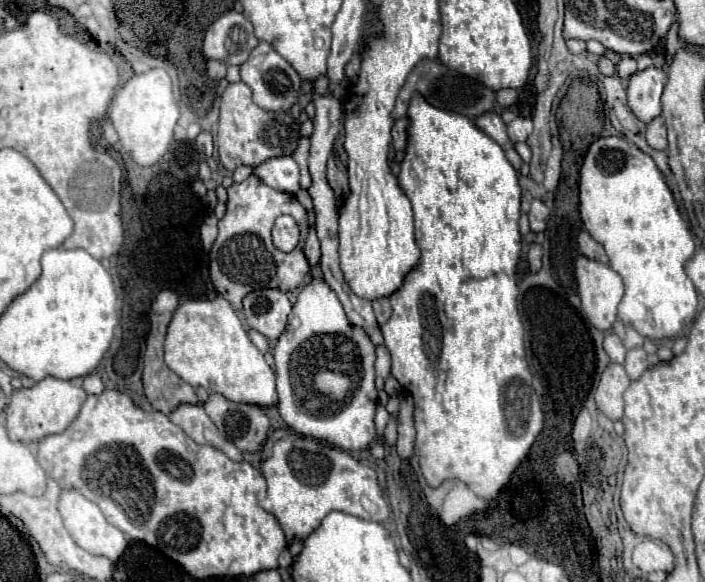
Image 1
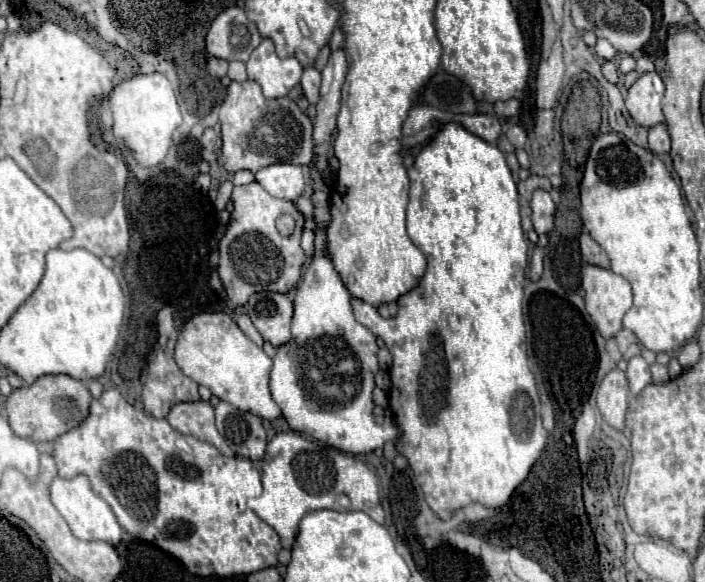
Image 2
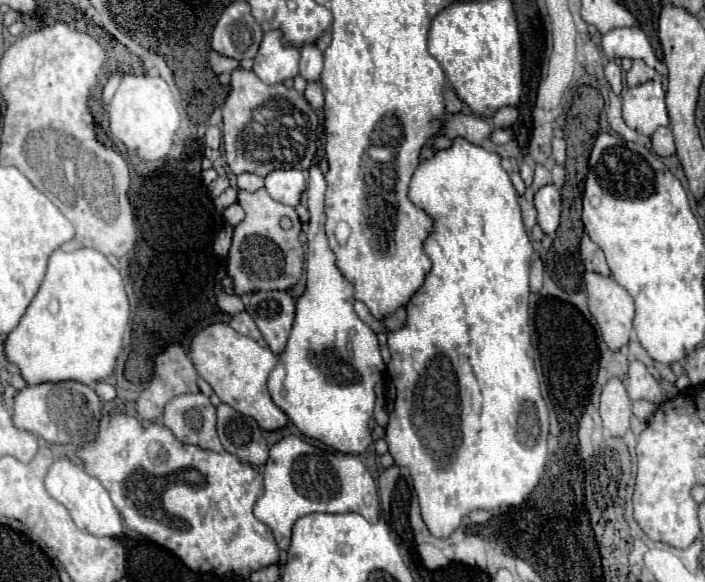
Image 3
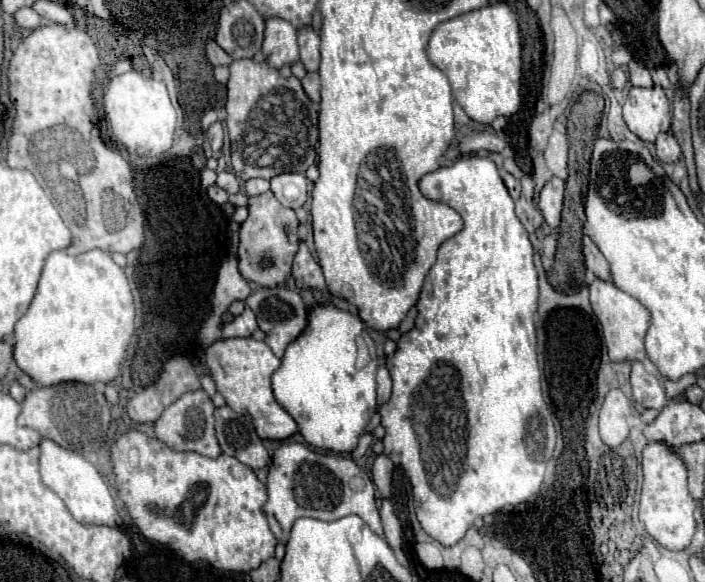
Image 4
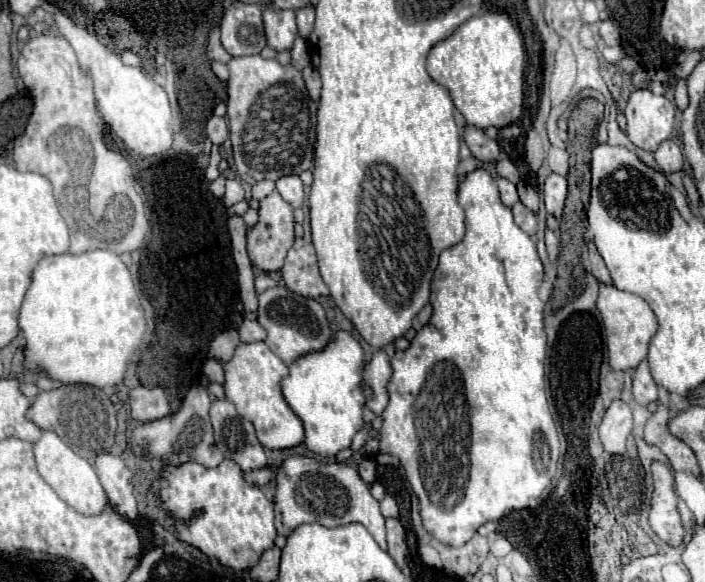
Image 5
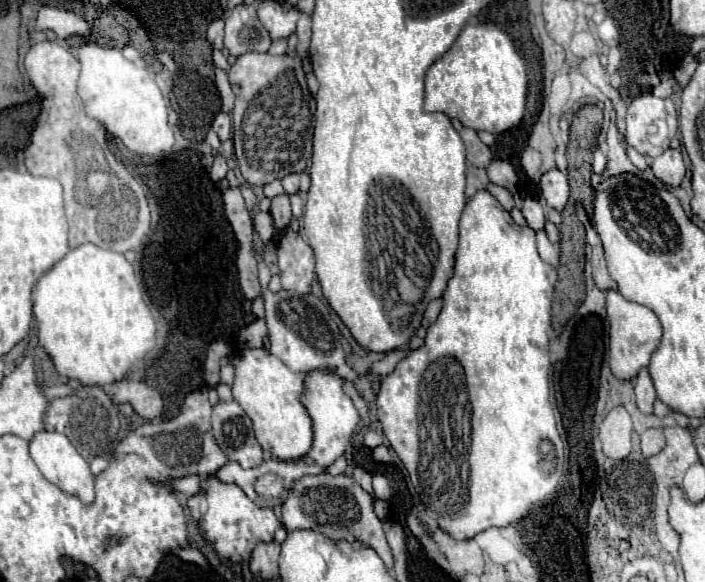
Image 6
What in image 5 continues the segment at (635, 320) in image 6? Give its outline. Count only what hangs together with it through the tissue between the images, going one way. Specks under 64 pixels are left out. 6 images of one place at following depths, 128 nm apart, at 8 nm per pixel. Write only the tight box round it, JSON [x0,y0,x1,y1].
[596,284,656,370]

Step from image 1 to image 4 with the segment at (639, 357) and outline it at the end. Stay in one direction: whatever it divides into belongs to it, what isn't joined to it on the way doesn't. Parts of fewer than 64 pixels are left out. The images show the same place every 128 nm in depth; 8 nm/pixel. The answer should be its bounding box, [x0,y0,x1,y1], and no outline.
[630,362,668,410]

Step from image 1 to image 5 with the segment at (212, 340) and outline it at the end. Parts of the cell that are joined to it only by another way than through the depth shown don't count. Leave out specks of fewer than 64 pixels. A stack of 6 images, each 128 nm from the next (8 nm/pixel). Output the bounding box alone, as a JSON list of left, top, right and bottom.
[222,344,304,448]

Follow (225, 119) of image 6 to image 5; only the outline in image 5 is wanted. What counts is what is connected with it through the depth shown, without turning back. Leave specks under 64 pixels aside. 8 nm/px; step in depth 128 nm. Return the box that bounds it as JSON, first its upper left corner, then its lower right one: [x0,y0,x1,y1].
[206,116,228,146]

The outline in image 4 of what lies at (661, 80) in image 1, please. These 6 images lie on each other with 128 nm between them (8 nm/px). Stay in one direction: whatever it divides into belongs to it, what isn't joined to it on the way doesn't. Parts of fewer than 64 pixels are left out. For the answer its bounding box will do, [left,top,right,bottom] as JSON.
[624,86,670,142]

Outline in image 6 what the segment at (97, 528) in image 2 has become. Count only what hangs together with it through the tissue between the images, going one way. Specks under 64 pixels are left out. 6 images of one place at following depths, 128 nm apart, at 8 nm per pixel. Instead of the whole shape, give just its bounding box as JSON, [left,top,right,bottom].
[30,430,94,504]

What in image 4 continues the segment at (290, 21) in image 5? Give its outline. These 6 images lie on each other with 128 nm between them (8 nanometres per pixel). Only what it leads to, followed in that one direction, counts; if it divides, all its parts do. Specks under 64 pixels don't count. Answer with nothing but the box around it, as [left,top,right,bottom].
[262,18,298,70]

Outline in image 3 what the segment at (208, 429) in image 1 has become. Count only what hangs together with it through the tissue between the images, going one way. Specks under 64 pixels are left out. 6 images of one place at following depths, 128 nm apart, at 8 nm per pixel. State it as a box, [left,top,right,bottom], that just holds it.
[162,392,224,452]

